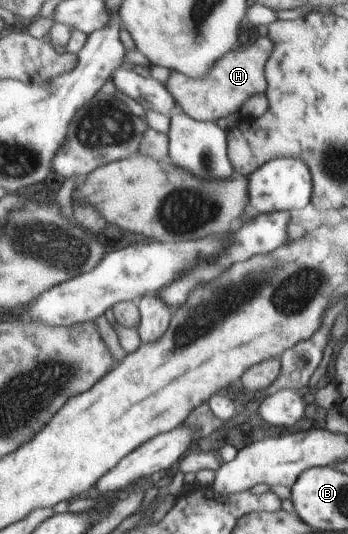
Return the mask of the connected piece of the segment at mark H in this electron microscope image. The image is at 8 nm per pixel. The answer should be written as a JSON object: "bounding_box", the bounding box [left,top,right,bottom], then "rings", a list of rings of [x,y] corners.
{"bounding_box":[166,36,272,122],"rings":[[[259,36],[244,48],[236,48],[233,52],[226,53],[214,66],[210,66],[210,72],[202,78],[190,78],[171,71],[166,80],[166,90],[176,100],[181,112],[192,120],[215,122],[218,118],[236,114],[244,101],[253,95],[264,94],[264,64],[272,52],[272,47],[268,36]]]}

